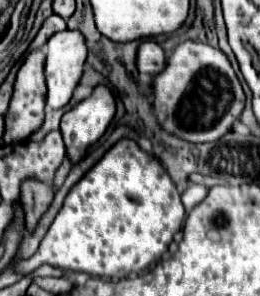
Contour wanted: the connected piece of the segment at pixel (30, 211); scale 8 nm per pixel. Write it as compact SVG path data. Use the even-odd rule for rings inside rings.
M27 179L23 183L21 205L23 205L23 211L25 211L25 231L29 235L33 235L33 231L37 229L37 223L39 223L41 215L49 209L51 201L53 201L51 187L37 183L35 179Z

